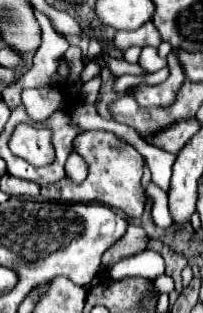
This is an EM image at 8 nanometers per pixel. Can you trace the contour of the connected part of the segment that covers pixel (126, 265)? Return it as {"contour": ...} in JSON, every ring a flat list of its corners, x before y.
{"contour":[[150,249,135,255,121,259,109,269,111,279,123,279,123,277,143,277,143,279,157,279,165,273,165,261,163,257]]}

